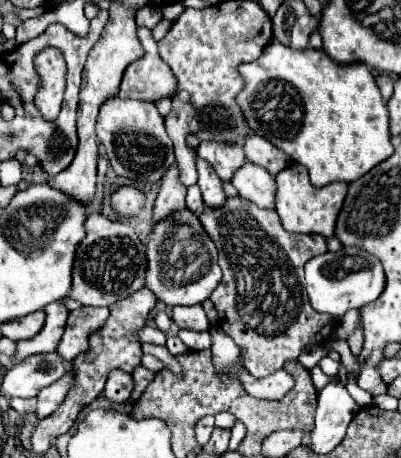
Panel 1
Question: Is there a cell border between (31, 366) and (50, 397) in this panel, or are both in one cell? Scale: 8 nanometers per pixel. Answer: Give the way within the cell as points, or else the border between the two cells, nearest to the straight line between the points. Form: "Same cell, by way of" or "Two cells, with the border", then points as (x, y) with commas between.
Two cells, with the border (36, 398), (42, 389), (53, 385), (71, 370)

